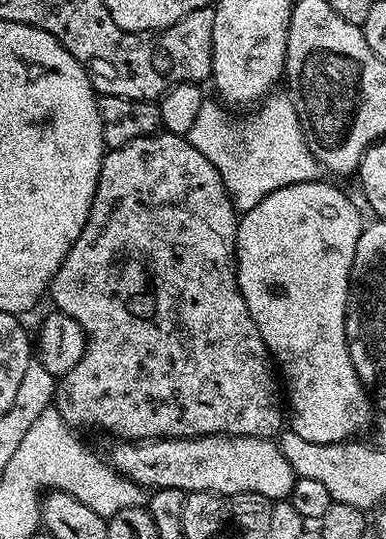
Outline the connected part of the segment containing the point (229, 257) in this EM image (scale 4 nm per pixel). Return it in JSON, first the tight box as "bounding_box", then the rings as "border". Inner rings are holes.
{"bounding_box":[49,130,285,441],"border":[[[162,130],[158,135],[141,137],[137,141],[129,141],[129,145],[110,148],[104,154],[85,229],[81,229],[81,237],[73,241],[63,264],[51,279],[49,288],[49,299],[55,302],[54,306],[73,317],[73,321],[77,321],[77,325],[81,325],[87,335],[87,348],[81,361],[77,361],[77,365],[73,365],[73,369],[69,369],[69,373],[58,380],[53,400],[53,406],[67,424],[73,429],[96,427],[99,431],[116,435],[114,438],[119,441],[196,439],[202,435],[244,435],[271,439],[284,430],[285,403],[281,398],[281,383],[273,366],[273,356],[268,351],[237,285],[235,238],[238,228],[237,212],[221,181],[221,173],[217,173],[209,157],[205,157],[198,149],[193,149],[186,137]]]}

